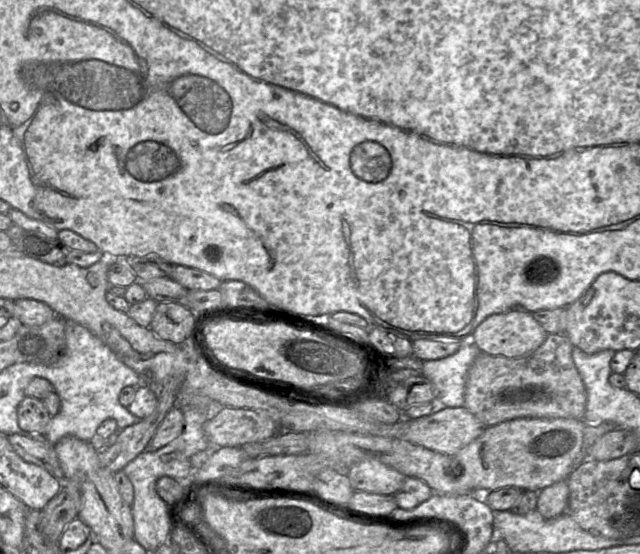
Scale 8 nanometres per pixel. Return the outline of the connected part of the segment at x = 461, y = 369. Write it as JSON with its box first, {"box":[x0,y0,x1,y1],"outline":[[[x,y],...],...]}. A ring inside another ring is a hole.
{"box":[423,340,481,408],"outline":[[[468,340],[449,357],[423,362],[423,376],[437,390],[437,408],[464,407],[467,374],[480,354],[481,350]]]}

